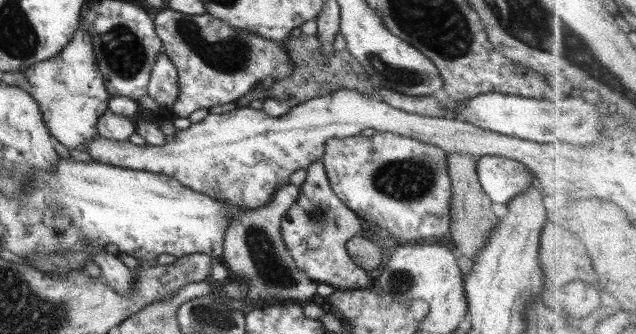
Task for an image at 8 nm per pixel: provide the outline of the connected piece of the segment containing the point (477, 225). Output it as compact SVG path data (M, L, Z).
M458 152L447 154L447 171L452 183L449 240L452 242L452 248L458 248L465 257L472 261L487 243L498 223L492 210L493 202L486 196L478 182L476 161L477 158L470 154Z

